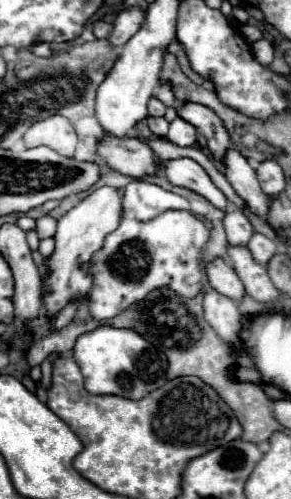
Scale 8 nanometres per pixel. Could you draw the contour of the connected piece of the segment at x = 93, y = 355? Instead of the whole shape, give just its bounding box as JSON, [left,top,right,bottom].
[73,326,167,400]

